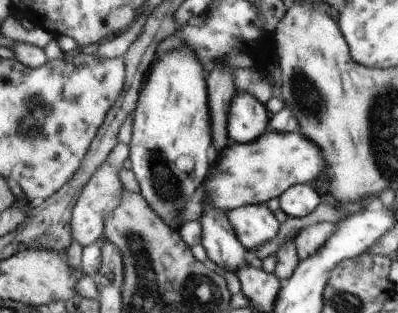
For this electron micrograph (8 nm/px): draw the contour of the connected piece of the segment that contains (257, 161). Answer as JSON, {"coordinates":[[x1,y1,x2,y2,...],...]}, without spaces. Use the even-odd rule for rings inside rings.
{"coordinates":[[267,130,249,144,231,142,213,158,203,182,203,204,219,210,251,204,266,204,296,184,310,184,327,171,327,162,317,144,297,132]]}

